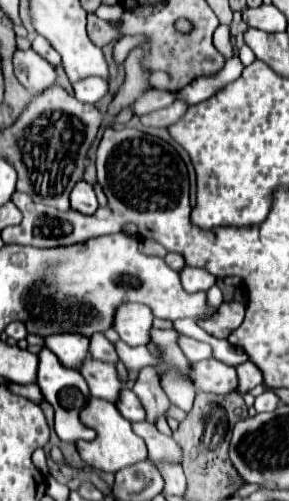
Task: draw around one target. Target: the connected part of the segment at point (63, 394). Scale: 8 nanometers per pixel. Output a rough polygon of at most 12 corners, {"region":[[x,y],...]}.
{"region":[[45,346],[37,384],[55,408],[61,440],[93,440],[79,412],[89,400],[83,376]]}

